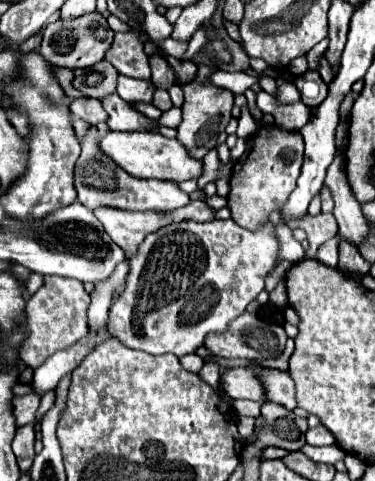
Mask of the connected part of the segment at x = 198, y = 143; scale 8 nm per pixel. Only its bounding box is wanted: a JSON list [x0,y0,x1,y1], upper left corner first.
[178,63,234,159]

